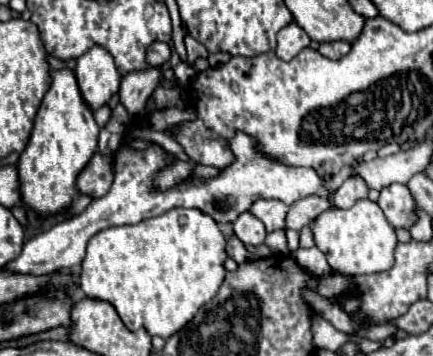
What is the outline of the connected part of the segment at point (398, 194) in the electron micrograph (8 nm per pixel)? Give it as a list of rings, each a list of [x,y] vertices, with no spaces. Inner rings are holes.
[[[390,184],[382,188],[378,206],[382,208],[388,222],[394,228],[410,228],[410,224],[416,220],[414,216],[416,202],[404,184]]]

